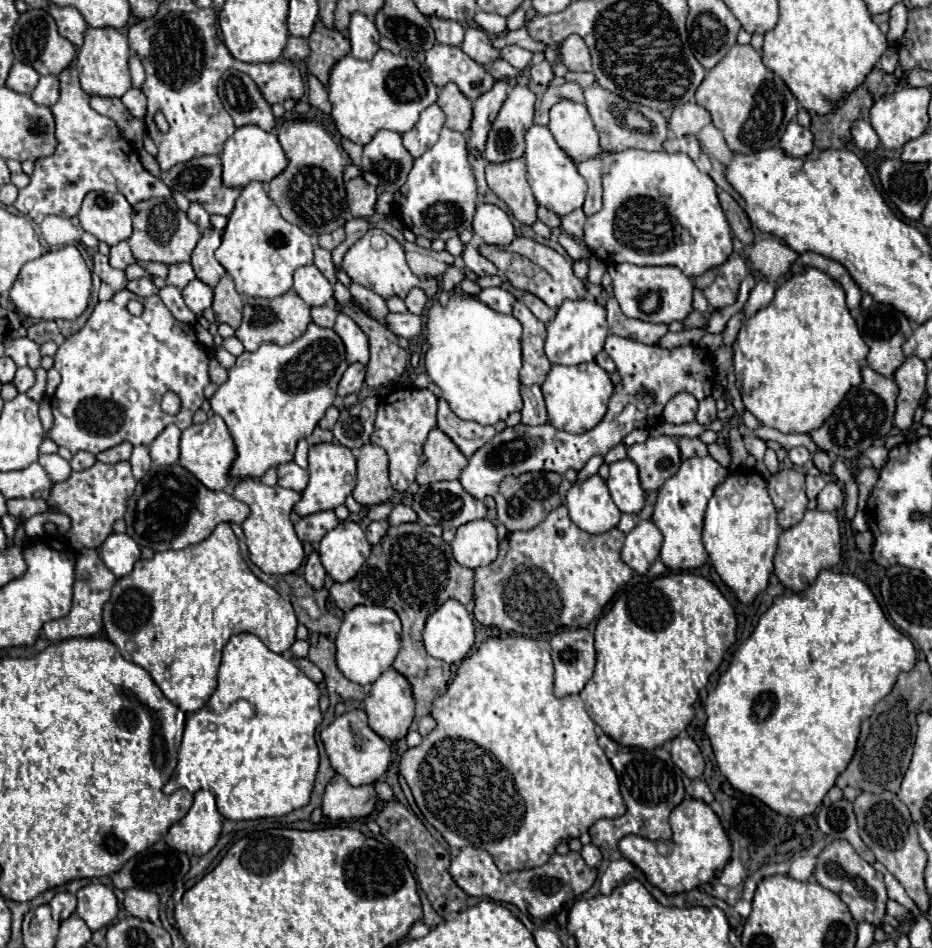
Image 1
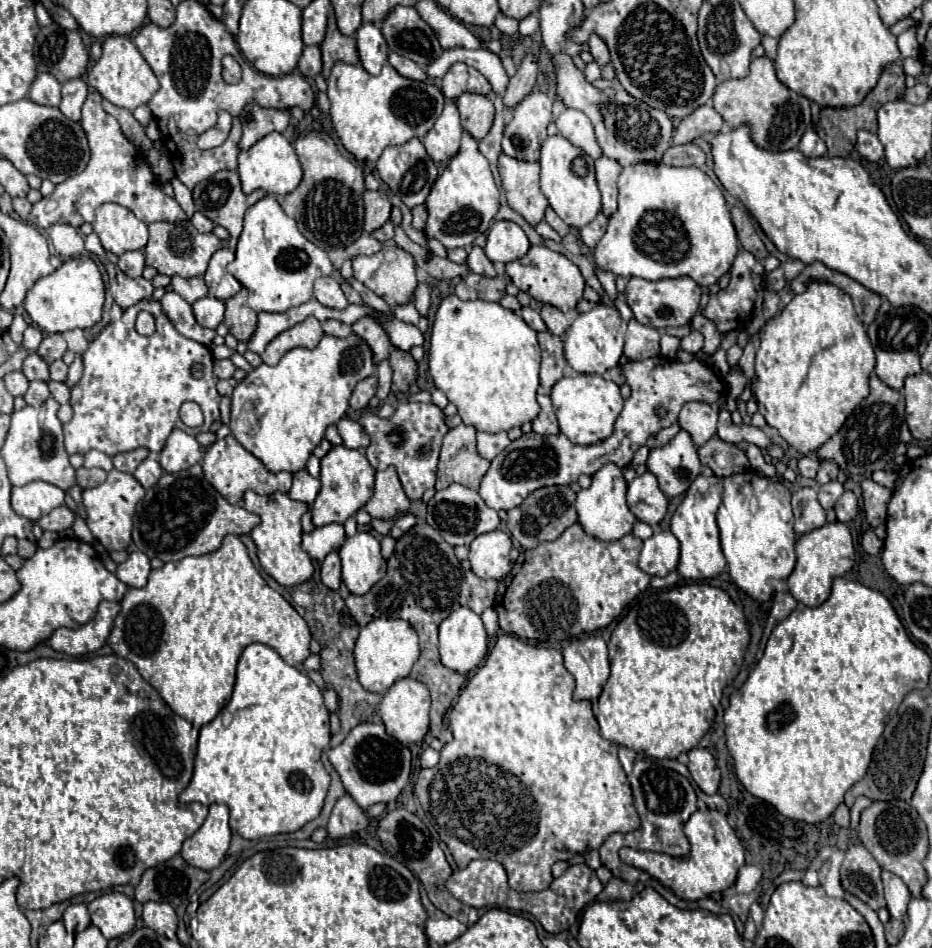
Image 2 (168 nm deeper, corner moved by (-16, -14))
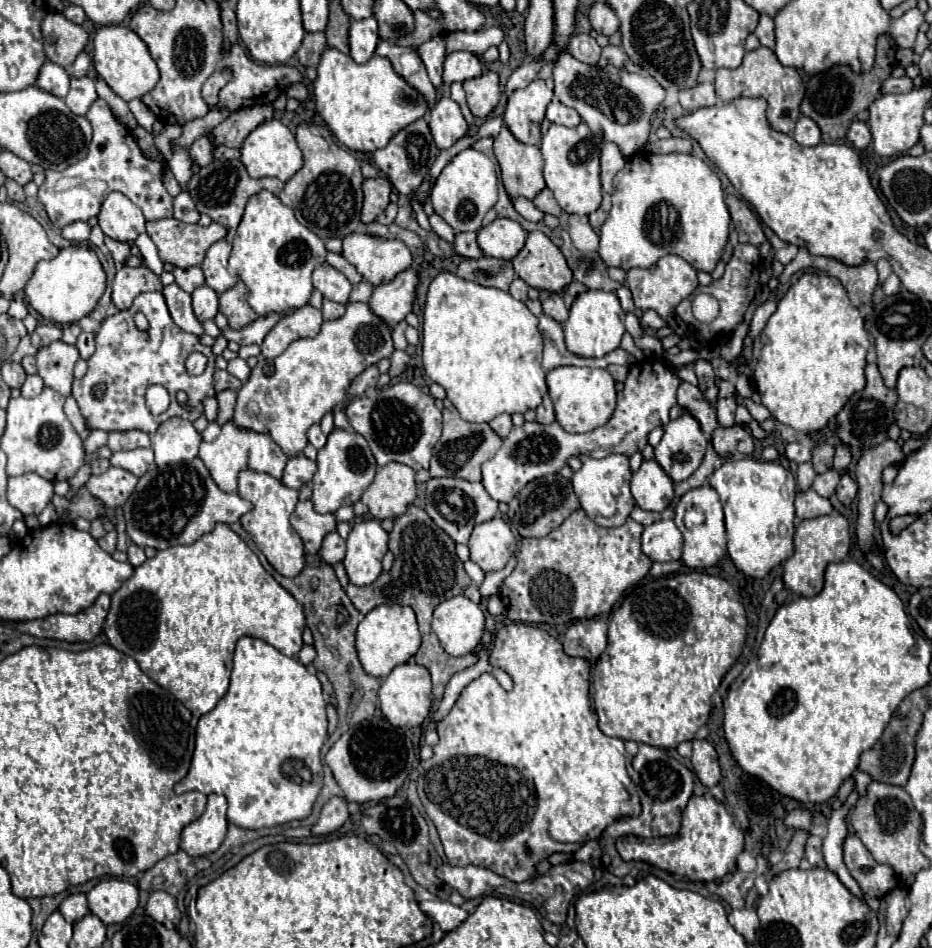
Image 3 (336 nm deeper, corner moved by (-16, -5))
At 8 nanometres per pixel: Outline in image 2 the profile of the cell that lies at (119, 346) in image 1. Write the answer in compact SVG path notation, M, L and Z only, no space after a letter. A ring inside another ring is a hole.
M144 300L144 302L138 302L136 306L126 308L122 318L116 322L110 322L98 334L98 338L92 340L92 344L84 352L84 374L82 374L80 382L72 388L72 398L70 398L74 416L68 424L64 424L68 454L86 454L90 448L100 450L108 456L136 450L136 448L148 448L150 452L160 452L164 448L168 434L174 428L180 428L192 436L196 436L200 432L208 432L210 424L220 418L220 412L218 412L220 394L216 390L218 378L216 378L212 366L214 366L214 358L212 358L210 350L204 344L198 344L190 338L184 338L180 332L176 332L176 328L164 314L158 300ZM140 310L150 312L156 320L156 332L152 336L140 336L134 328L134 322L136 322L136 316ZM194 362L204 362L202 378L190 376L190 366ZM186 400L192 400L202 408L204 424L200 428L192 430L180 420L178 410L180 410L182 402L186 402Z

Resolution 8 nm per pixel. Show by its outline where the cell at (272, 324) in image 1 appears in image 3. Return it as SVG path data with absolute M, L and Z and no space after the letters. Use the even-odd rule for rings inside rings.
M304 305L278 321L262 343L264 357L280 355L292 341L302 337L316 337L322 327L322 313L312 305Z

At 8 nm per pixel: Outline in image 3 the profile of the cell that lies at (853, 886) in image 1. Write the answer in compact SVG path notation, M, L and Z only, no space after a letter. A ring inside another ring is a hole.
M848 835L844 841L844 863L868 897L882 899L890 889L898 885L892 867L878 863L856 835Z

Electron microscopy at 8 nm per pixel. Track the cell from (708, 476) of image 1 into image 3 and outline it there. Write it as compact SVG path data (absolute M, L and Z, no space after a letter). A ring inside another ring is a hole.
M710 485L690 489L676 505L674 523L684 537L682 563L690 569L706 569L716 565L726 555L726 533L724 533L724 513L718 493Z

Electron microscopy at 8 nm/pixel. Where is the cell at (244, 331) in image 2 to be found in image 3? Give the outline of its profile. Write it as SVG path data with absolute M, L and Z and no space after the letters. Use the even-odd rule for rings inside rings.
M242 281L220 295L220 313L228 319L232 329L242 329L258 319L256 311L248 305L246 285Z

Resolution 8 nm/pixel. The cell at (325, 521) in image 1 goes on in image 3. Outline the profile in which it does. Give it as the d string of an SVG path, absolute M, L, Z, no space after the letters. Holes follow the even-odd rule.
M300 501L290 521L292 521L292 527L298 531L298 535L302 537L304 549L308 553L318 553L324 537L336 529L336 517L332 513L326 513L326 515L316 513L310 501Z

